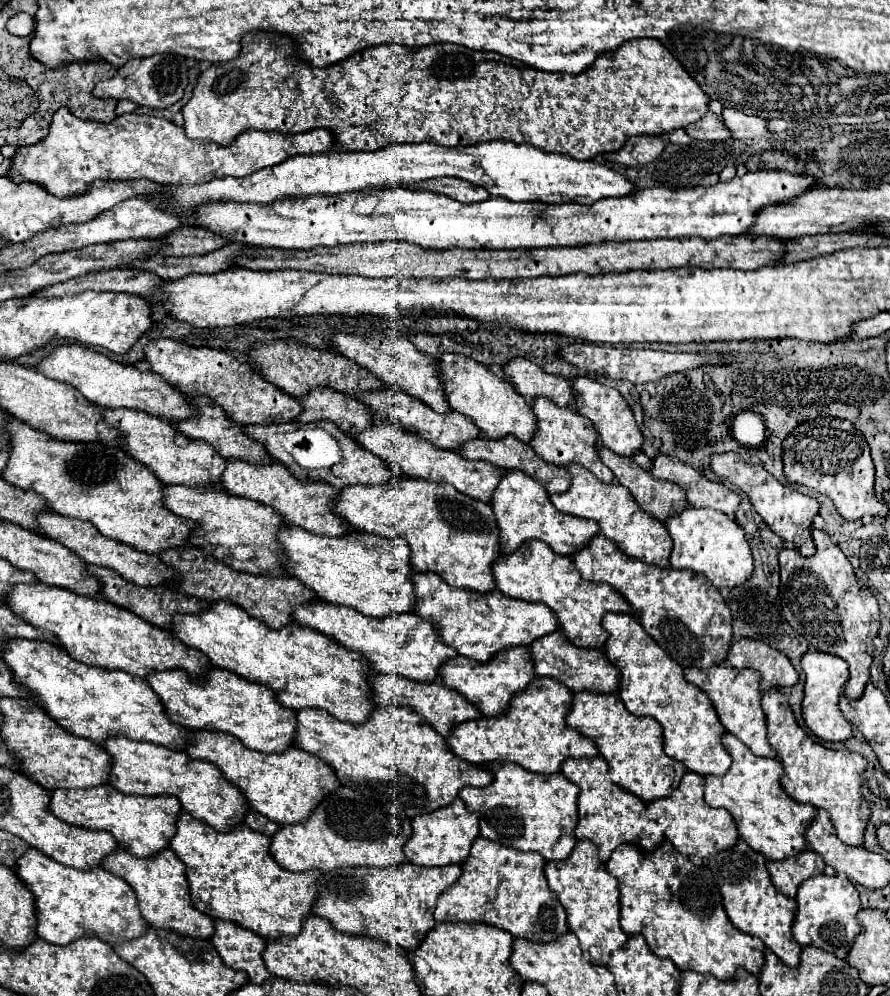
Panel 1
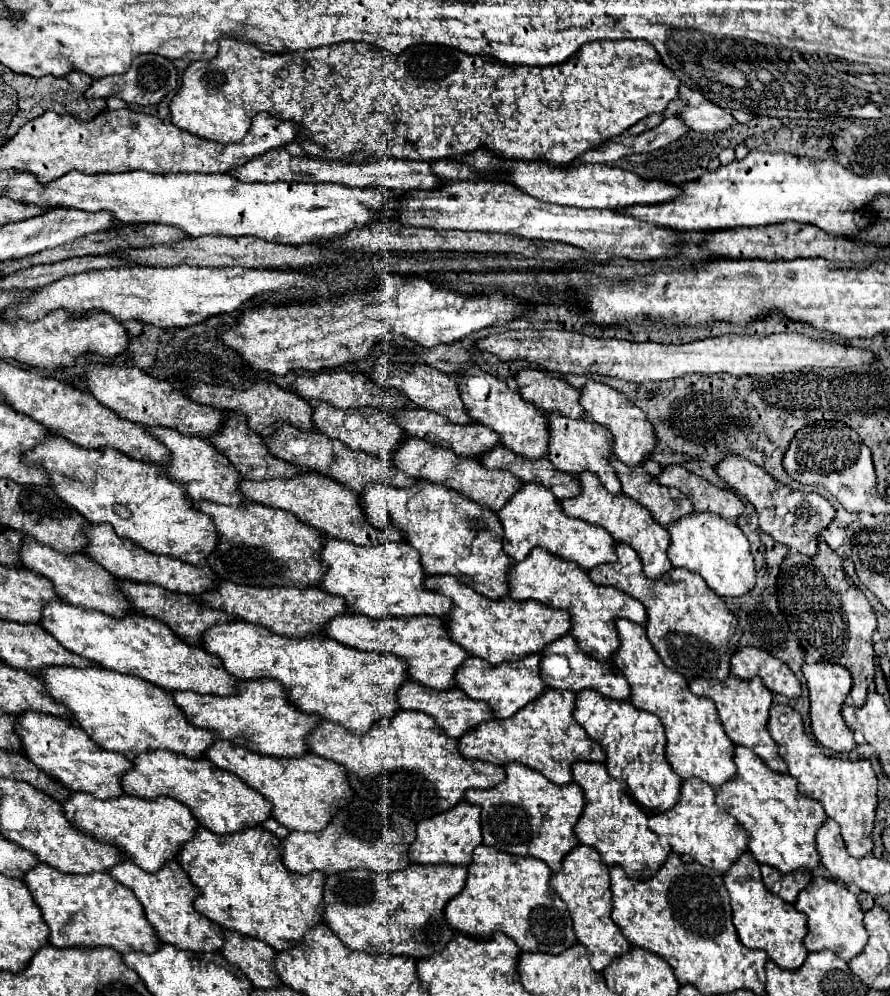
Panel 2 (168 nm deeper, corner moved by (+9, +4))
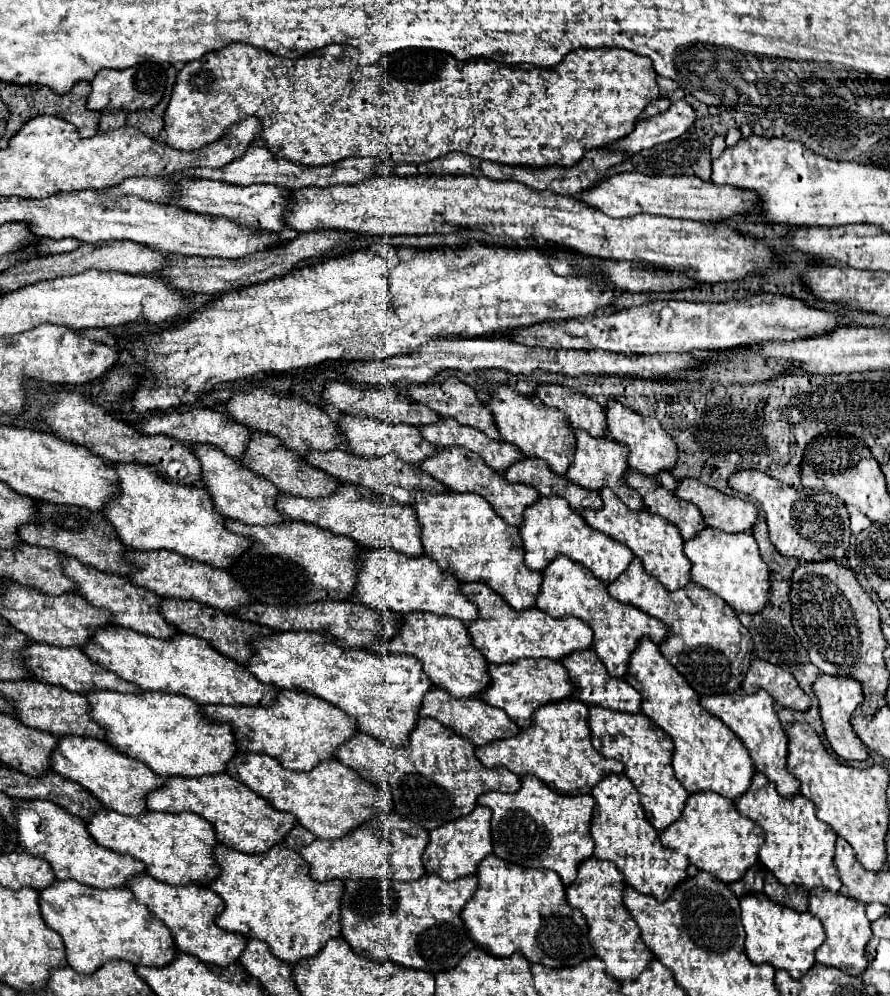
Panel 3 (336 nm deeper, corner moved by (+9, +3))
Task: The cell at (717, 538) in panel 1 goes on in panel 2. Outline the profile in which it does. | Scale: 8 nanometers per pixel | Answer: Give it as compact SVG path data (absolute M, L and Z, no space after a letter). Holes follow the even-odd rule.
M691 512L683 516L683 520L675 520L665 528L671 536L667 548L671 564L699 574L715 594L743 596L755 586L755 564L749 552L749 542L737 524L711 512Z

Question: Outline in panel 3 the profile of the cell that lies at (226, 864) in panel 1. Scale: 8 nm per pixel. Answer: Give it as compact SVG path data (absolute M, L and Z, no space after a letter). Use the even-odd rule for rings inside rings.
M225 845L215 847L215 861L221 867L221 875L209 883L209 887L225 901L225 911L217 917L217 925L225 931L241 933L249 939L265 941L275 957L289 965L297 965L301 959L313 957L325 947L325 943L333 937L341 937L341 897L343 897L343 881L313 881L309 875L309 863L293 849L283 845L273 845L267 853L247 855L233 851Z

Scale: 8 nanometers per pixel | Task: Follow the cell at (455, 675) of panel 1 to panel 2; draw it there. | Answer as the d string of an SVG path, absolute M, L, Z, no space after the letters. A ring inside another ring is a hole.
M527 654L519 660L505 660L493 666L481 658L471 656L457 668L455 682L469 698L489 704L495 718L511 718L517 710L521 710L545 690L545 684L539 676L539 658L541 654Z

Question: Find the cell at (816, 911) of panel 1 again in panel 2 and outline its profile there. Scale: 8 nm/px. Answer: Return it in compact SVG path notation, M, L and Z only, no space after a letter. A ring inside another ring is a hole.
M813 878L811 886L807 886L803 892L799 892L795 908L807 916L807 936L803 938L803 944L809 952L817 950L831 950L841 960L849 962L853 956L857 956L865 944L867 944L867 930L863 926L863 910L857 902L857 896L845 886L831 878Z

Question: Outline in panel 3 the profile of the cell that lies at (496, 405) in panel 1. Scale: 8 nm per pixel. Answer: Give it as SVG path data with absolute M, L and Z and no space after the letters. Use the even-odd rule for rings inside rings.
M505 385L493 393L487 407L493 411L497 429L507 443L517 445L525 457L537 457L537 459L547 461L557 475L567 473L573 461L571 453L575 451L575 431L569 425L565 413L561 413L559 409L547 407L537 399L523 397Z

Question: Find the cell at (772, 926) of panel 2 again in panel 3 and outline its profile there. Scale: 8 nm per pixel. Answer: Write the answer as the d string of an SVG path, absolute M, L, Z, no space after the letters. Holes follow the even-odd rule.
M763 893L741 897L741 921L747 931L745 953L751 963L769 963L775 969L787 971L793 979L801 979L815 965L815 951L825 941L823 925L811 913L797 913L775 905Z

